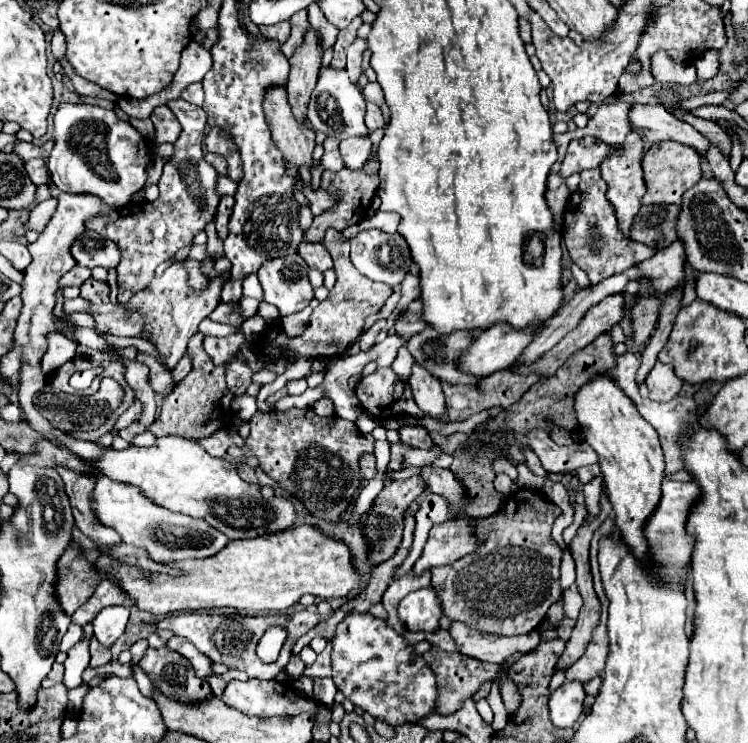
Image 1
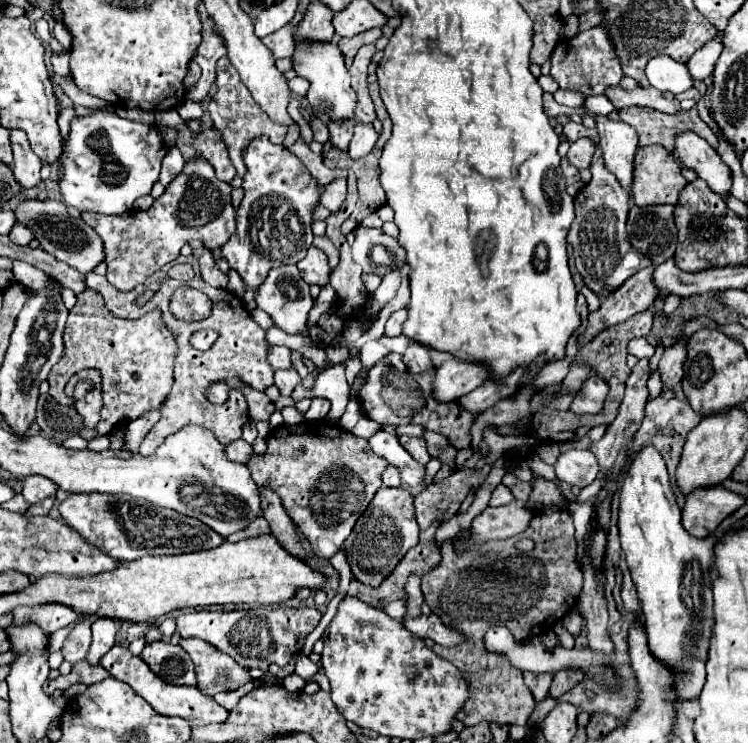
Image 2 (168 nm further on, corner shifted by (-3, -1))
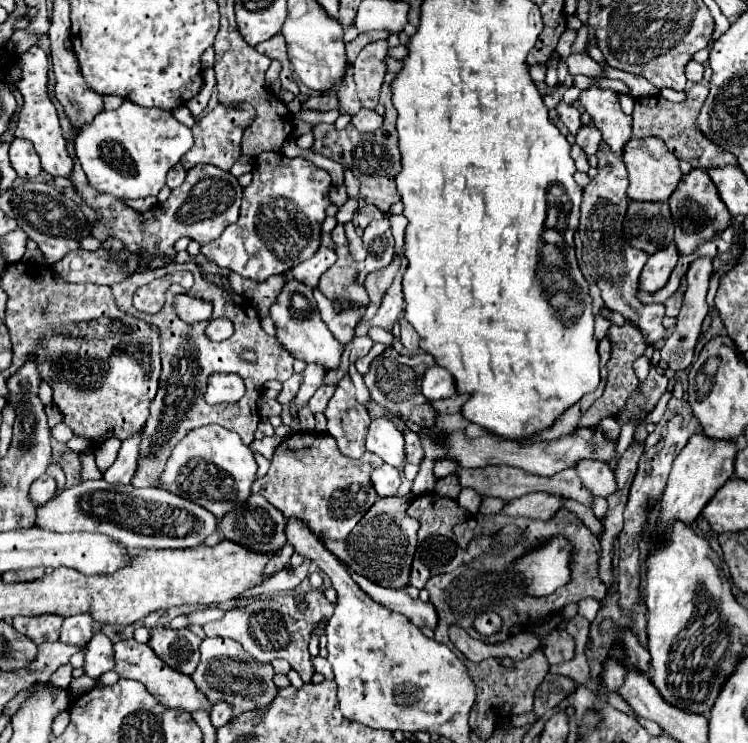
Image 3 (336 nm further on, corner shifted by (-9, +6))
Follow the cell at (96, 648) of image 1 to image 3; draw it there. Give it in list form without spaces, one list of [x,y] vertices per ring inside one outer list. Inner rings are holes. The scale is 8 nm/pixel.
[[[131,638],[131,640],[121,640],[113,644],[113,650],[115,650],[115,672],[123,678],[133,678],[133,680],[143,682],[159,704],[167,708],[181,708],[187,712],[193,712],[197,708],[211,710],[211,702],[195,688],[193,680],[185,674],[171,670],[161,658],[155,656],[155,652],[147,644],[139,644]]]

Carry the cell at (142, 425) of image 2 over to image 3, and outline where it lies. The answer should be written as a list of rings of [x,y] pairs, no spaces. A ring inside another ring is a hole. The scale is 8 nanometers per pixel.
[[[139,434],[131,436],[121,444],[119,456],[113,462],[113,466],[103,474],[105,482],[111,484],[131,484],[131,478],[137,470],[137,458],[139,458]]]

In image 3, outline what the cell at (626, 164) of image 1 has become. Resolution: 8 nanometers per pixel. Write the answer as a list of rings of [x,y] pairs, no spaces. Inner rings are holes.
[[[589,86],[579,94],[579,104],[591,116],[593,124],[603,132],[603,140],[609,144],[613,154],[621,158],[623,146],[631,138],[633,118],[625,116],[619,106],[619,94],[599,86]]]

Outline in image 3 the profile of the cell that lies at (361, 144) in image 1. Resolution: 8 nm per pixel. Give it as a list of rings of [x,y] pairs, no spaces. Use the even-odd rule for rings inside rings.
[[[361,108],[359,114],[355,114],[355,116],[351,118],[351,122],[355,124],[355,128],[357,128],[359,132],[373,132],[373,130],[381,128],[383,116],[379,116],[375,110]]]

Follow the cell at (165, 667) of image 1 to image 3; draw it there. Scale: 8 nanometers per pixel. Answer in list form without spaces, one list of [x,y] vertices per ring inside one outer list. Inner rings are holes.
[[[157,626],[155,630],[151,630],[149,646],[167,666],[191,676],[199,664],[199,642],[201,638],[191,630]]]

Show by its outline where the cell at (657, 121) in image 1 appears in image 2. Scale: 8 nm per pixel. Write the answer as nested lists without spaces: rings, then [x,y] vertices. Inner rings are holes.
[[[681,131],[675,137],[675,155],[679,161],[697,171],[697,175],[707,181],[707,185],[721,193],[723,197],[731,189],[731,169],[723,163],[719,153],[697,133],[693,131]]]

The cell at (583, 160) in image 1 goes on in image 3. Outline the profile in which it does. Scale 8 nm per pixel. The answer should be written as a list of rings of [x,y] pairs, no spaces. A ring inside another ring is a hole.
[[[583,126],[583,128],[579,128],[579,132],[577,132],[577,136],[575,136],[575,142],[585,150],[587,156],[591,156],[591,154],[595,154],[597,148],[599,148],[601,134],[599,134],[599,130],[593,128],[593,126]]]

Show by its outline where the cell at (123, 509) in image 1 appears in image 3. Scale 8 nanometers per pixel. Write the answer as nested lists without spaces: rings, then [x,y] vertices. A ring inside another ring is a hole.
[[[97,480],[65,488],[55,498],[51,498],[51,502],[39,506],[35,526],[51,532],[101,532],[113,536],[127,548],[193,548],[203,544],[203,540],[215,532],[217,518],[203,506],[181,496],[175,496],[173,492],[167,492],[163,488],[133,488],[131,484],[123,486]]]

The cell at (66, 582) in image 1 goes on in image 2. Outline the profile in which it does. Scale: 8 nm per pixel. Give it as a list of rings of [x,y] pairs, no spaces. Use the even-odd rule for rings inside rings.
[[[57,603],[13,609],[13,621],[15,623],[33,621],[33,623],[41,625],[47,633],[55,633],[57,629],[67,627],[75,619],[77,619],[77,613],[73,613],[73,609],[69,609],[69,605],[57,605]]]

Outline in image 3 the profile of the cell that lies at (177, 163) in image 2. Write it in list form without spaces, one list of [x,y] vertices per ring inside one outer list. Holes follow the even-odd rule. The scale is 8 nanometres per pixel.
[[[181,164],[173,166],[173,168],[169,170],[169,174],[167,174],[167,186],[173,190],[173,188],[181,186],[183,180],[185,180],[185,170],[183,170],[183,166],[181,166]]]

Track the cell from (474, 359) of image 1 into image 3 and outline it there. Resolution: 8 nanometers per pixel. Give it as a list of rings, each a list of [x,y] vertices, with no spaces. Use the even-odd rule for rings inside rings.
[[[439,366],[427,368],[421,378],[421,394],[425,398],[429,398],[431,402],[441,400],[441,398],[449,398],[449,396],[457,394],[455,380],[445,368],[439,368]]]

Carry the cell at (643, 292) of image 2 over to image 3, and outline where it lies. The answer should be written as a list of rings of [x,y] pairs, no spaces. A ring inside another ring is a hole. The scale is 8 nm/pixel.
[[[675,244],[667,246],[667,250],[659,250],[659,252],[651,254],[647,260],[647,266],[643,268],[643,274],[639,278],[639,288],[645,292],[655,292],[655,290],[663,288],[669,280],[671,270],[675,268],[677,258],[679,258],[679,252],[677,252]]]

